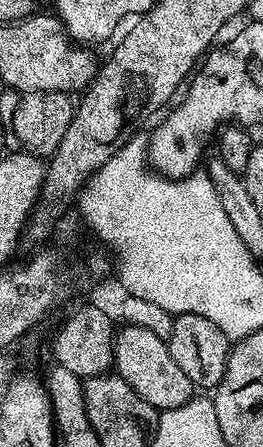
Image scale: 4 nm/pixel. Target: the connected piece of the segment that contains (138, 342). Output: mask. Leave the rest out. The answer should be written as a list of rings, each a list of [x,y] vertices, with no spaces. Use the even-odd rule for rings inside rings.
[[[127,323],[116,330],[113,367],[118,375],[131,386],[133,393],[137,393],[137,397],[145,397],[145,401],[149,401],[149,405],[153,405],[158,412],[177,409],[181,405],[185,405],[185,401],[189,401],[197,391],[196,386],[191,383],[184,370],[173,361],[168,340],[157,337],[157,333],[149,333],[149,329],[141,329],[141,325]]]

